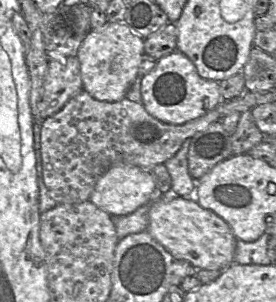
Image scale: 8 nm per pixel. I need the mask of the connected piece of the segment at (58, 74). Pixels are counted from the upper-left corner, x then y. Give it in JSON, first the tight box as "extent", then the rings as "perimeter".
{"extent":[38,56,83,119],"perimeter":[[[77,56],[68,57],[65,62],[50,60],[44,94],[38,106],[41,117],[46,119],[59,112],[82,90],[83,81]]]}

